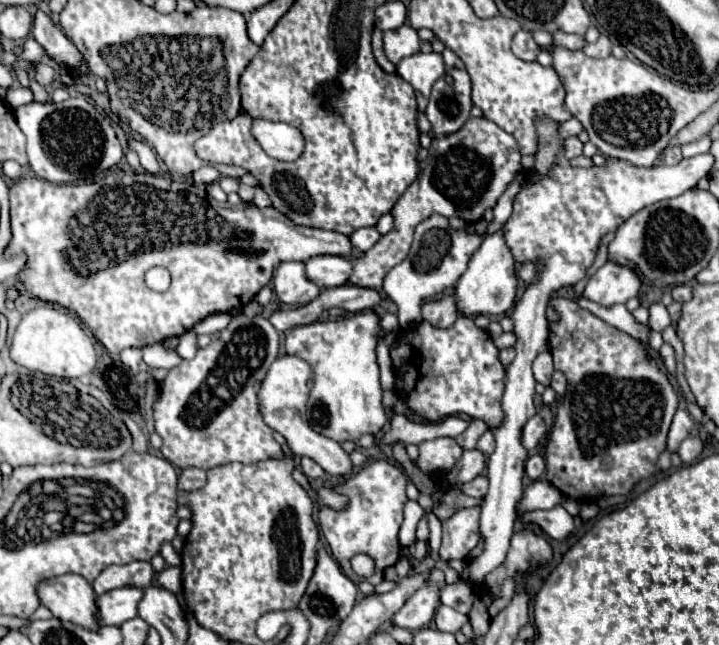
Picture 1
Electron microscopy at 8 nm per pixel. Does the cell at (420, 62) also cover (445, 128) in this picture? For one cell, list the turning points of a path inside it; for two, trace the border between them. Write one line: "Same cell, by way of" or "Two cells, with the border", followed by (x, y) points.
Two cells, with the border (425, 112), (433, 85), (435, 84), (435, 81), (437, 81), (437, 79), (440, 79), (445, 74), (447, 68)

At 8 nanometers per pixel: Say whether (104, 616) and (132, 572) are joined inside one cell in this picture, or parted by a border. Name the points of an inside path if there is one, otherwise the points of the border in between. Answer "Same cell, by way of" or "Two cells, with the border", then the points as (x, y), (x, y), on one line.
Two cells, with the border (96, 596), (101, 596), (105, 593), (108, 593), (109, 591), (112, 591), (113, 589), (120, 589), (123, 587), (138, 587), (144, 590)

